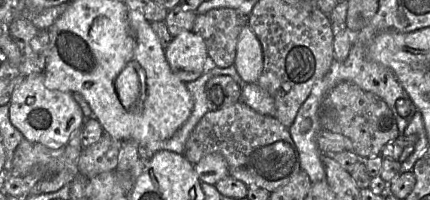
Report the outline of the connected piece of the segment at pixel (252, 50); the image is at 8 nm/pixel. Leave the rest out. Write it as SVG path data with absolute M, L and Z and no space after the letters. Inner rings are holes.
M247 24L239 34L234 66L244 83L257 83L263 70L261 44Z

